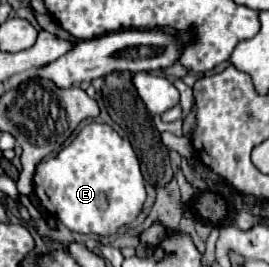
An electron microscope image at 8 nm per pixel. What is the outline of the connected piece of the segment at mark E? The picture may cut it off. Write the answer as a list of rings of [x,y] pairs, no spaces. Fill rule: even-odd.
[[[91,122],[83,126],[83,130],[67,148],[63,148],[57,156],[51,156],[37,164],[33,176],[33,190],[39,202],[43,204],[43,208],[47,208],[47,212],[59,222],[63,222],[69,230],[81,234],[97,234],[97,236],[115,234],[123,224],[135,220],[145,202],[145,182],[139,170],[139,160],[131,144],[123,140],[109,124],[99,124],[99,122]]]

